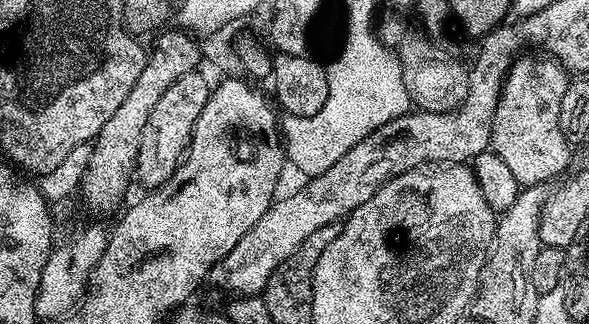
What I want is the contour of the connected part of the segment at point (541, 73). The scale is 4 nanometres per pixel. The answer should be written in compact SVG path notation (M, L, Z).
M521 54L512 61L512 69L504 79L498 106L494 110L490 148L498 154L498 158L502 158L502 162L506 162L506 167L514 173L514 178L518 178L521 186L547 185L548 180L555 181L558 178L555 176L560 175L568 166L570 141L562 134L562 126L558 122L558 110L562 110L562 94L566 94L570 76L560 61L552 59L547 54L527 55Z

